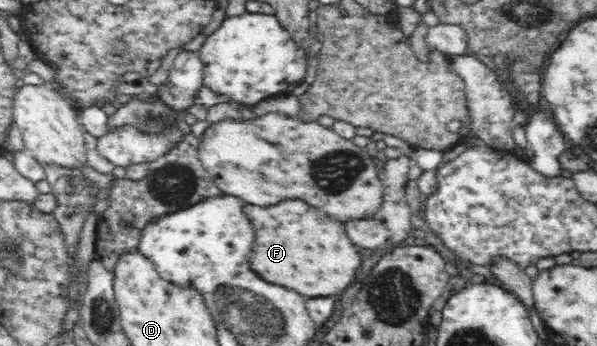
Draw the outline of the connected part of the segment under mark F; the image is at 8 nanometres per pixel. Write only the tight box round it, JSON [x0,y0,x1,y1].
[248,201,360,297]

